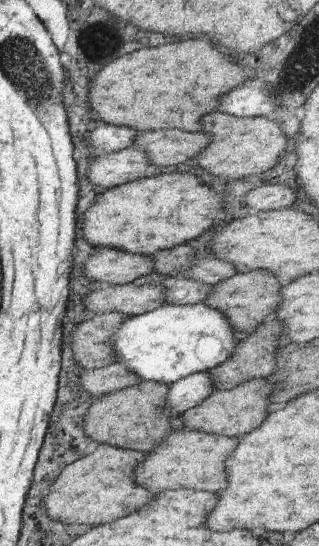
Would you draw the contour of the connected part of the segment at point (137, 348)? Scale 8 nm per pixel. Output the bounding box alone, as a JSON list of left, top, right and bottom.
[112,303,243,384]

